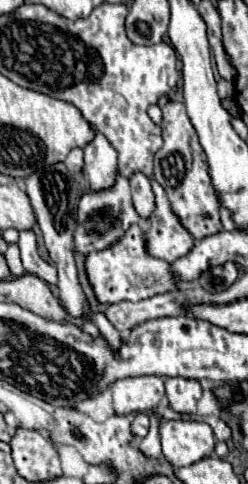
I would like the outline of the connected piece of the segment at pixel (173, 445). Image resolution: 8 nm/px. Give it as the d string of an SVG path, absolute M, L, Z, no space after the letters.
M162 420L160 440L162 454L174 468L190 466L204 456L212 456L216 446L212 428L194 420Z

